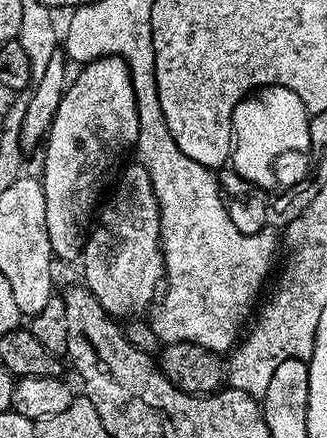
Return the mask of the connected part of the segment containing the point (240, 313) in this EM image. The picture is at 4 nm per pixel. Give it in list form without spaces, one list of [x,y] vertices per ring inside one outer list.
[[[120,52],[118,56],[130,66],[131,80],[134,82],[138,108],[136,149],[155,150],[155,156],[142,157],[141,162],[153,184],[159,217],[163,220],[177,220],[177,286],[173,286],[173,282],[165,282],[165,305],[169,310],[169,343],[191,342],[218,354],[230,353],[256,307],[255,295],[271,268],[275,244],[277,248],[276,237],[274,240],[267,230],[243,233],[235,225],[228,205],[223,205],[223,196],[219,193],[218,182],[215,181],[216,173],[201,166],[201,162],[193,162],[193,158],[189,158],[189,154],[185,154],[185,150],[177,146],[161,109],[160,95],[157,94],[155,52]]]

